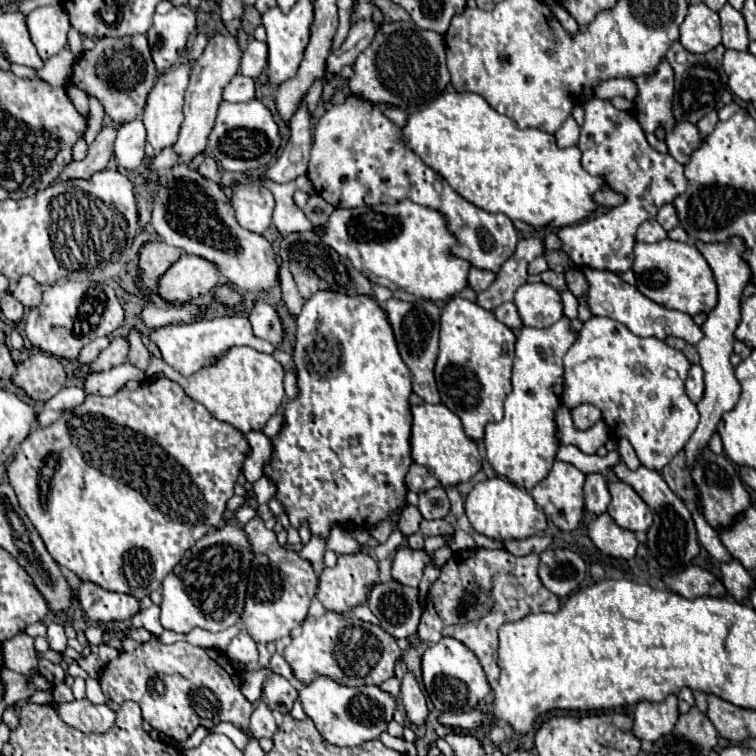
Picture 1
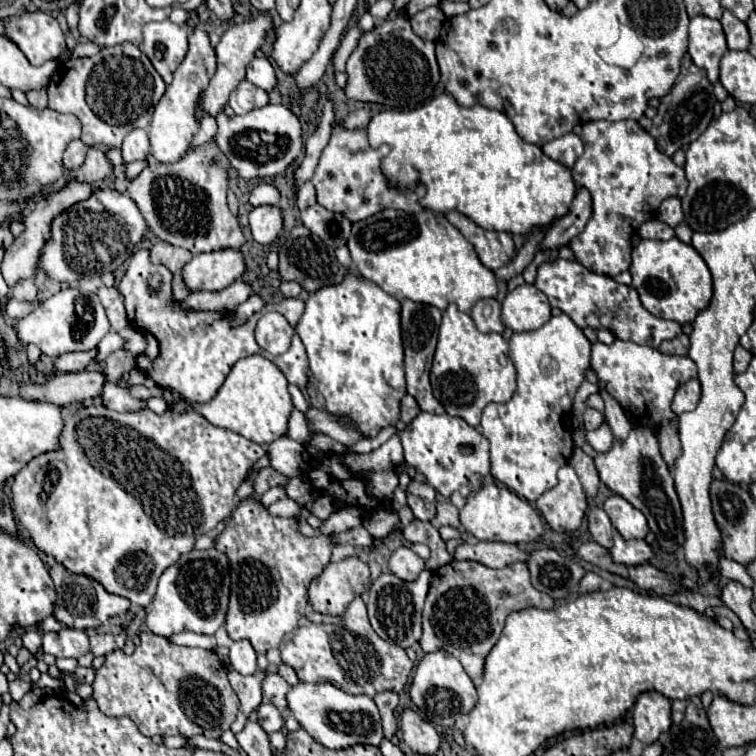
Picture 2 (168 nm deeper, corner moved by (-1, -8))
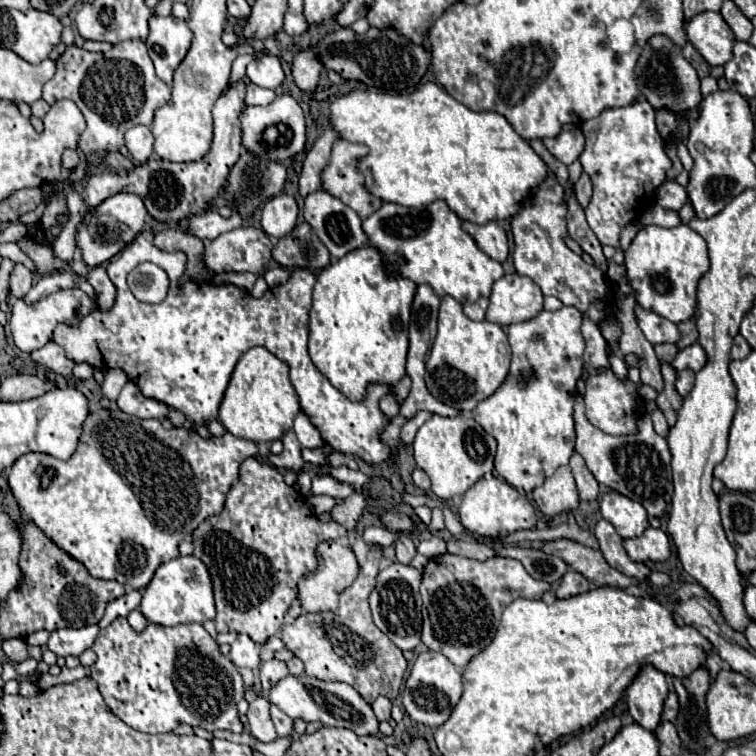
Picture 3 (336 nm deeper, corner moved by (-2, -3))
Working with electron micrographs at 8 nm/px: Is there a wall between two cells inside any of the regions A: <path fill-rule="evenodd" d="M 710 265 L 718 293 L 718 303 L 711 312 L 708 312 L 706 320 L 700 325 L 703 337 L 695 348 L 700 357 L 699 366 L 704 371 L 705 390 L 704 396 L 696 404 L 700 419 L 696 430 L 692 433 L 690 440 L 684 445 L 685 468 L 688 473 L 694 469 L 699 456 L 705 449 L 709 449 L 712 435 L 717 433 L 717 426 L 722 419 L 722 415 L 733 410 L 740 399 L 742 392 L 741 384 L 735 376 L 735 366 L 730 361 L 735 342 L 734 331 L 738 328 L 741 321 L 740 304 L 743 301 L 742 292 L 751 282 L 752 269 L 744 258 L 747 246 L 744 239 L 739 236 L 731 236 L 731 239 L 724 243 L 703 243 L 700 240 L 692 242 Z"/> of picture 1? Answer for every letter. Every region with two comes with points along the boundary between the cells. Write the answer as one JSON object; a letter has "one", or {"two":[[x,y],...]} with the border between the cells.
{"A":"one"}

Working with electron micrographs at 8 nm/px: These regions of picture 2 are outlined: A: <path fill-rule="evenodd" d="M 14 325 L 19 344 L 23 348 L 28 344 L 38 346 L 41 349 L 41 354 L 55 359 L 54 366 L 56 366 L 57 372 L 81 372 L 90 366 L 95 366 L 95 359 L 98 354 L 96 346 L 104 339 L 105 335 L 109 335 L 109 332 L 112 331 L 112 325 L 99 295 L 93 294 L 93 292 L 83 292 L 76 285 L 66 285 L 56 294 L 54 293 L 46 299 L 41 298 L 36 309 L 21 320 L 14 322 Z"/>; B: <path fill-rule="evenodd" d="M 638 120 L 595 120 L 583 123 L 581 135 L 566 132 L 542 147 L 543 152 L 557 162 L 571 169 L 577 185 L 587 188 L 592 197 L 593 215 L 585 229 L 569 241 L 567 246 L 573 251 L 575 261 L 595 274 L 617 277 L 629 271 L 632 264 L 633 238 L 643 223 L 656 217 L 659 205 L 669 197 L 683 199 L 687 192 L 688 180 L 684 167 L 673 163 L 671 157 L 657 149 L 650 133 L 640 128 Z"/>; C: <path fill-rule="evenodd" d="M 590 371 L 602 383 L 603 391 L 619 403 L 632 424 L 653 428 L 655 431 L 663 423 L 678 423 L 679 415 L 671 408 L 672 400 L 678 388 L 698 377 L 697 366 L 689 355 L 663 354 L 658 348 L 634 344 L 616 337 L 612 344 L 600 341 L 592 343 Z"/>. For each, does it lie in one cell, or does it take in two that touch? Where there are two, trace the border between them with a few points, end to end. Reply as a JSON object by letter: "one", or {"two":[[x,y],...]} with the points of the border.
{"A":{"two":[[96,347],[69,351],[59,355],[56,359]]},"B":{"two":[[580,136],[583,151],[571,168]]},"C":"one"}

